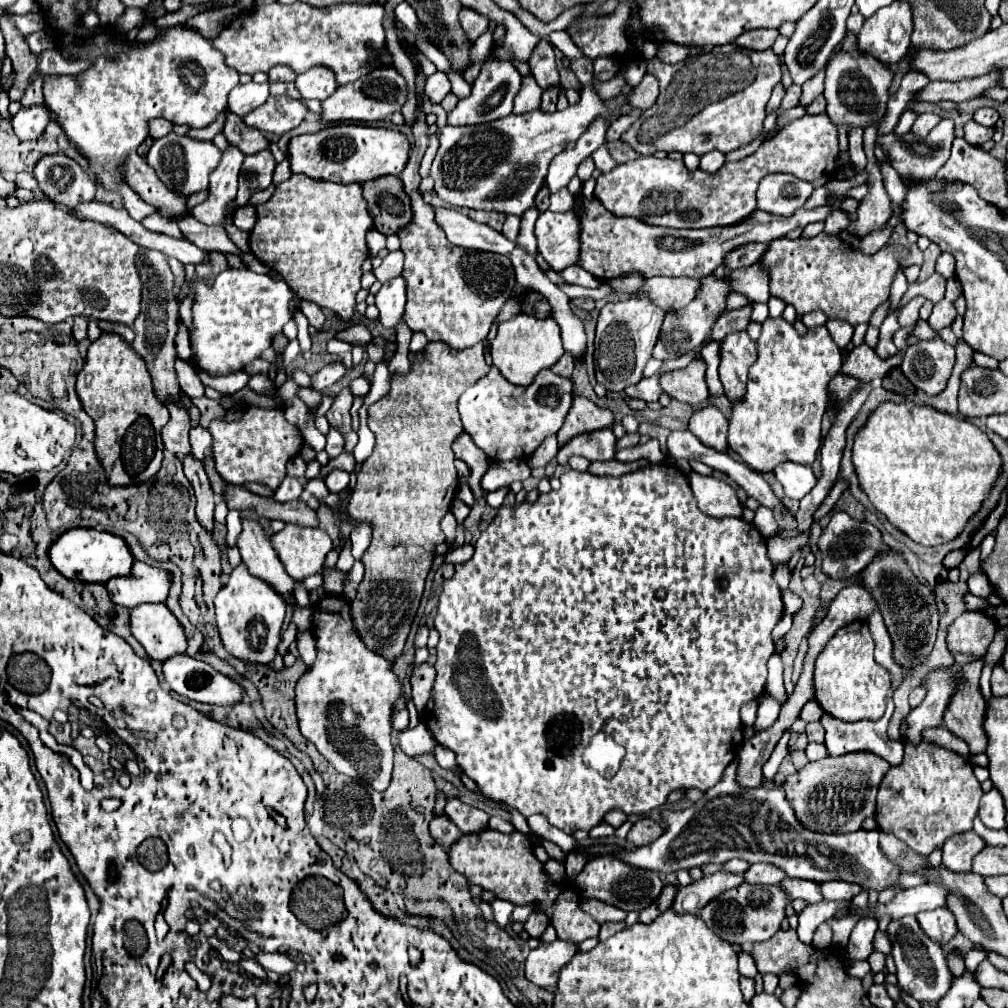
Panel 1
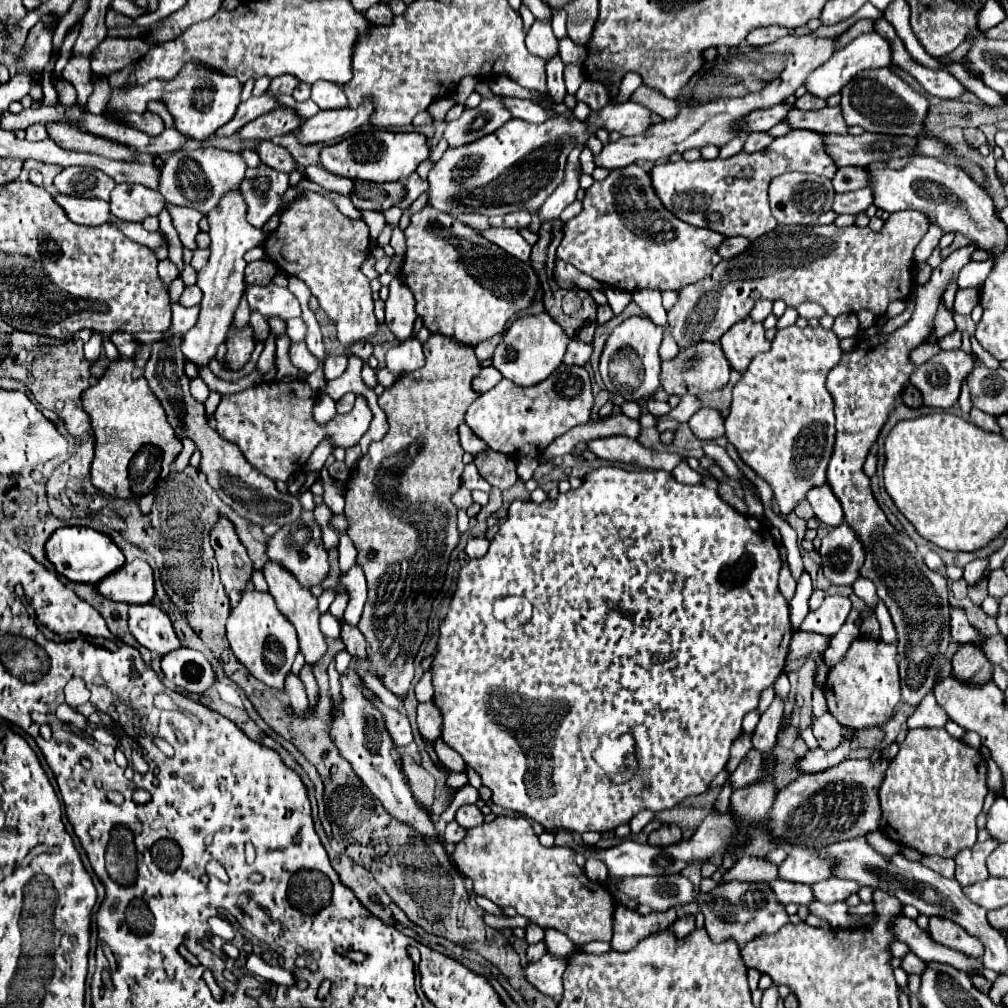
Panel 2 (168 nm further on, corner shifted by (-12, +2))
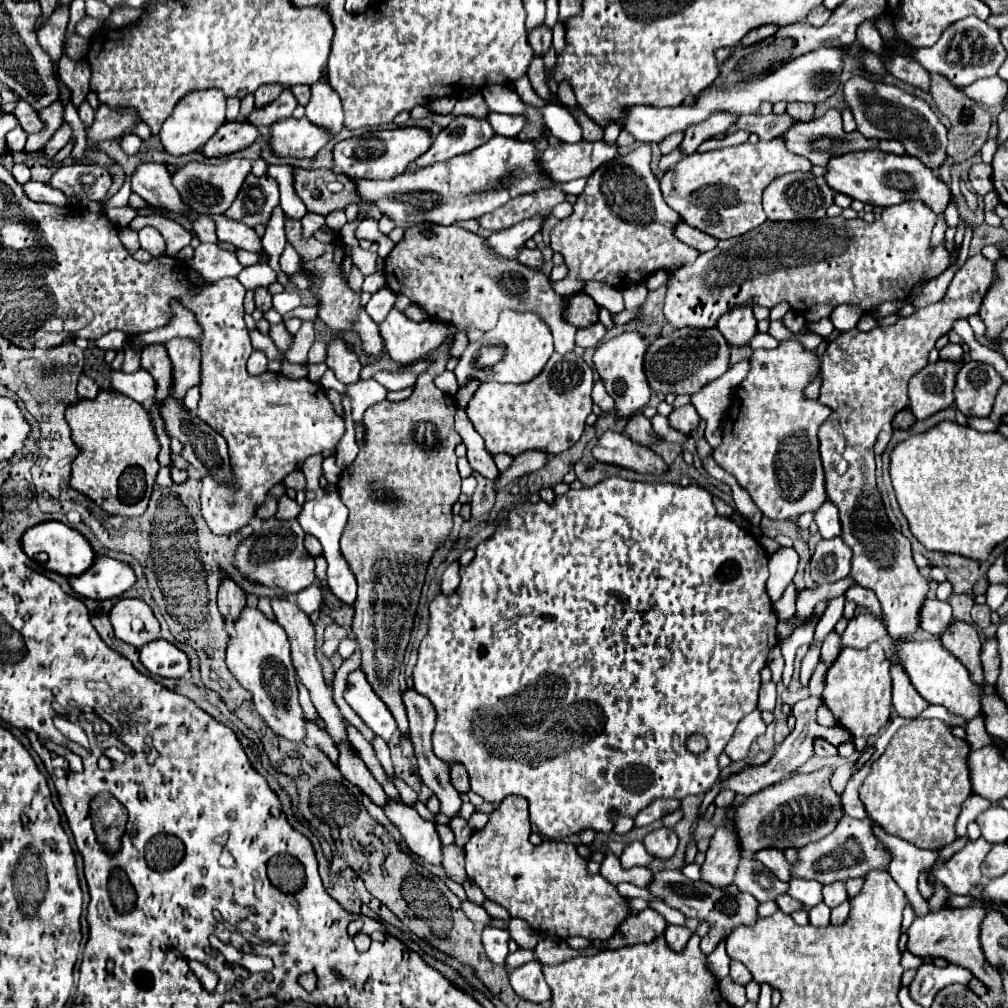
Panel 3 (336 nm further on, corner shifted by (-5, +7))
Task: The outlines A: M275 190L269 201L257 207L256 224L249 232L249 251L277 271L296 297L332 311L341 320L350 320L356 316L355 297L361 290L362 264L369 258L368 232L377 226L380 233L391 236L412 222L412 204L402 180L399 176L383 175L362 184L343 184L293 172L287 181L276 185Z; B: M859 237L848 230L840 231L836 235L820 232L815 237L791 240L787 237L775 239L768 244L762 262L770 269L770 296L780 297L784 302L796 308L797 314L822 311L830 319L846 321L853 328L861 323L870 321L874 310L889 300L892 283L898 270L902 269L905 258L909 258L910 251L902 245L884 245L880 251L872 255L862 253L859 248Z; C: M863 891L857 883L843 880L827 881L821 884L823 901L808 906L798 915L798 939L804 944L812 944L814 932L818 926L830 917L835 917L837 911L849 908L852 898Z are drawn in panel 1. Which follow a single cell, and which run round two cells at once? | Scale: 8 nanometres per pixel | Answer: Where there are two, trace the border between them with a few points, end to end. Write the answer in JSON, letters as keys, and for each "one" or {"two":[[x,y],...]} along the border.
{"A":{"two":[[361,184],[367,209],[377,225]]},"B":"one","C":{"two":[[823,900],[837,901],[850,902]]}}

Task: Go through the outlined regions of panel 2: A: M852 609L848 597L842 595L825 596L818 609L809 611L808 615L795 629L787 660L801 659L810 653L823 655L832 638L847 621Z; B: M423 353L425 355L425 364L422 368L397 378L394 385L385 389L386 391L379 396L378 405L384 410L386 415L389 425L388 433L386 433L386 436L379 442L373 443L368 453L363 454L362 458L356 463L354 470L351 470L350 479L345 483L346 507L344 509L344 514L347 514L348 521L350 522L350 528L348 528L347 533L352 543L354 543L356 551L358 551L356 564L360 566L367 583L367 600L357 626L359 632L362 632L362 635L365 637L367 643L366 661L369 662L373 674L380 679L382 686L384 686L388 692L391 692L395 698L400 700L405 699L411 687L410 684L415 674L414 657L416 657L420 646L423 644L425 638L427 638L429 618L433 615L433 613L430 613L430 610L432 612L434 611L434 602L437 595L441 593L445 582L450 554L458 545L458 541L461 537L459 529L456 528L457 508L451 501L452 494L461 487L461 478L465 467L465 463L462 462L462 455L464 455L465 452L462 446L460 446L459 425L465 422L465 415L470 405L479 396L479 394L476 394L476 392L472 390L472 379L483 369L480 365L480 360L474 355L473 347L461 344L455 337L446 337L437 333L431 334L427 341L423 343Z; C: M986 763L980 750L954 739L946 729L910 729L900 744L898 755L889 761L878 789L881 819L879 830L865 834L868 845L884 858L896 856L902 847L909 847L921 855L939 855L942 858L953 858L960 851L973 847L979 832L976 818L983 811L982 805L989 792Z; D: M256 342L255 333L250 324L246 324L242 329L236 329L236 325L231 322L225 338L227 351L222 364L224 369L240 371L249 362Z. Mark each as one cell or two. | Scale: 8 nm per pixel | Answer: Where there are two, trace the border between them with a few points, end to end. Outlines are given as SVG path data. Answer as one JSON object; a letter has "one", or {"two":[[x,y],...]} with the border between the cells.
{"A":{"two":[[795,632],[816,632],[829,638]]},"B":"one","C":{"two":[[879,830],[890,837],[901,847]]},"D":"one"}

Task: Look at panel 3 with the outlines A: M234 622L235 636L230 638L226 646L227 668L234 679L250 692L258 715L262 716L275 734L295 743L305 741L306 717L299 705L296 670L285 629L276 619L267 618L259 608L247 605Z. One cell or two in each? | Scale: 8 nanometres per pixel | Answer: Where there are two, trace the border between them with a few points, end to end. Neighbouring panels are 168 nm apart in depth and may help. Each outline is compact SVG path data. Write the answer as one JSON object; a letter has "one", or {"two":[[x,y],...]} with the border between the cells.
{"A":"one"}

